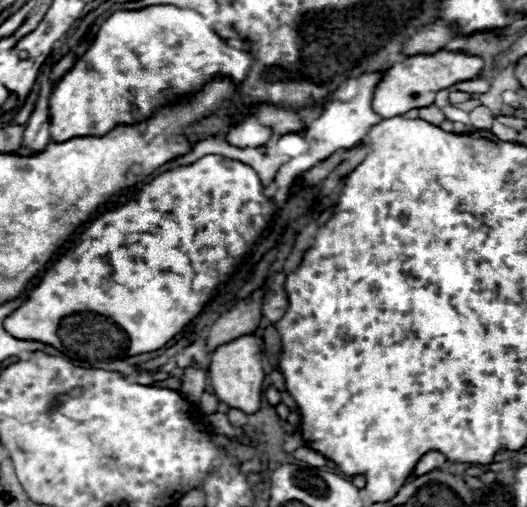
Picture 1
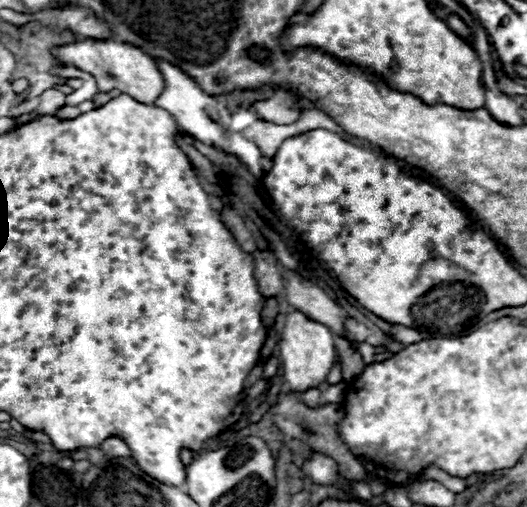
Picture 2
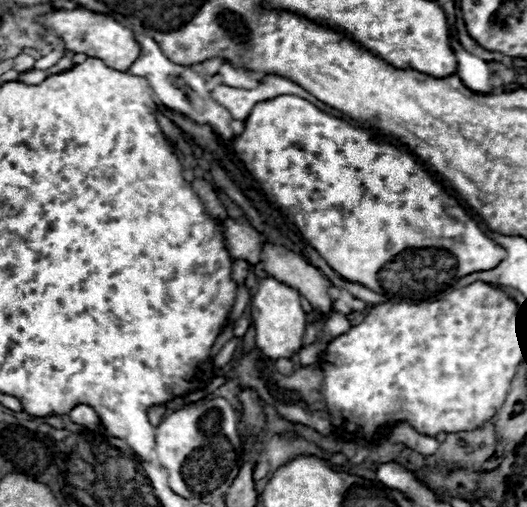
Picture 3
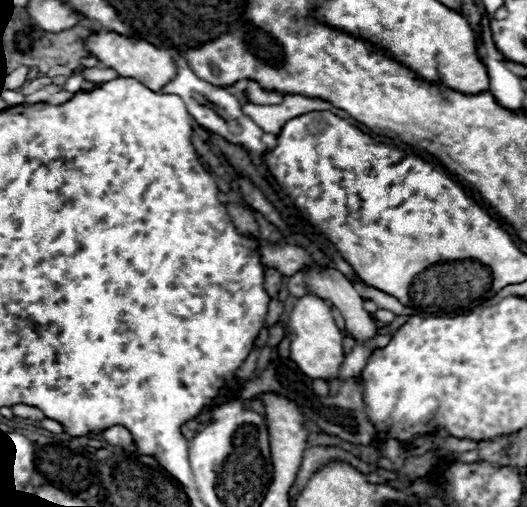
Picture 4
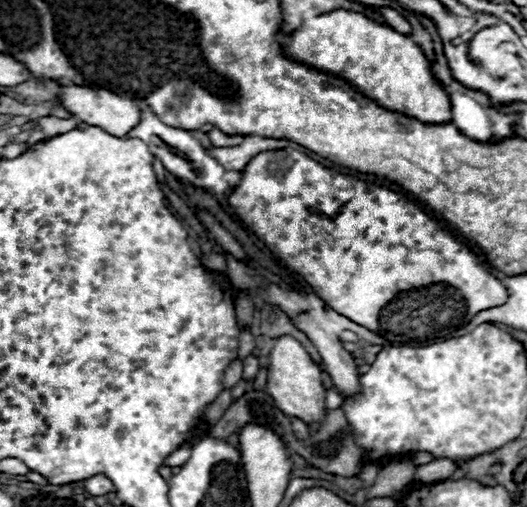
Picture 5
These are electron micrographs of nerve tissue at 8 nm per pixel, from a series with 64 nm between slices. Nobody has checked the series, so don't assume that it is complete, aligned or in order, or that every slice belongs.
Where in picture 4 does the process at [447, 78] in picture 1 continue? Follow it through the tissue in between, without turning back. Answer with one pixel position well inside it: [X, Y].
[138, 60]

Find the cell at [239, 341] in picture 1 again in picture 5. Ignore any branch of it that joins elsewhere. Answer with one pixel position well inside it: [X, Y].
[295, 382]

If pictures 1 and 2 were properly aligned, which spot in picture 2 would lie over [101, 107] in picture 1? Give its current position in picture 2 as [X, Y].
[428, 77]

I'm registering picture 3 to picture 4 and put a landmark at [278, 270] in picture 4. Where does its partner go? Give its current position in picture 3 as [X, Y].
[247, 254]

